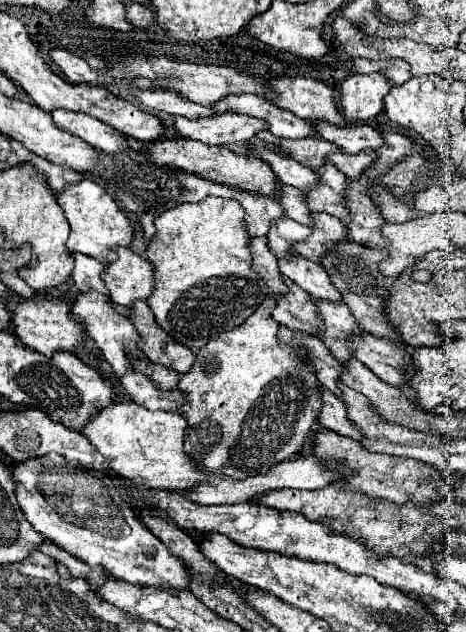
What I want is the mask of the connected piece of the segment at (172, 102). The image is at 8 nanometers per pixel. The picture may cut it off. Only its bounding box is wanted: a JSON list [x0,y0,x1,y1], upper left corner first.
[135,90,217,120]

